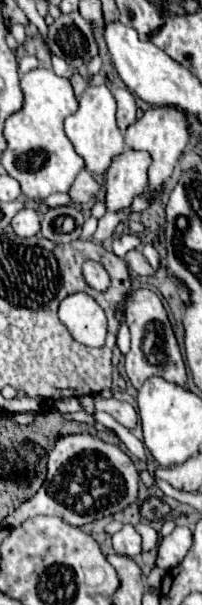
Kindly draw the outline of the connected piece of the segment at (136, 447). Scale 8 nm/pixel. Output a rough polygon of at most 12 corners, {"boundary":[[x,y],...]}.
{"boundary":[[115,420],[107,424],[121,442],[145,462],[145,446]]}

